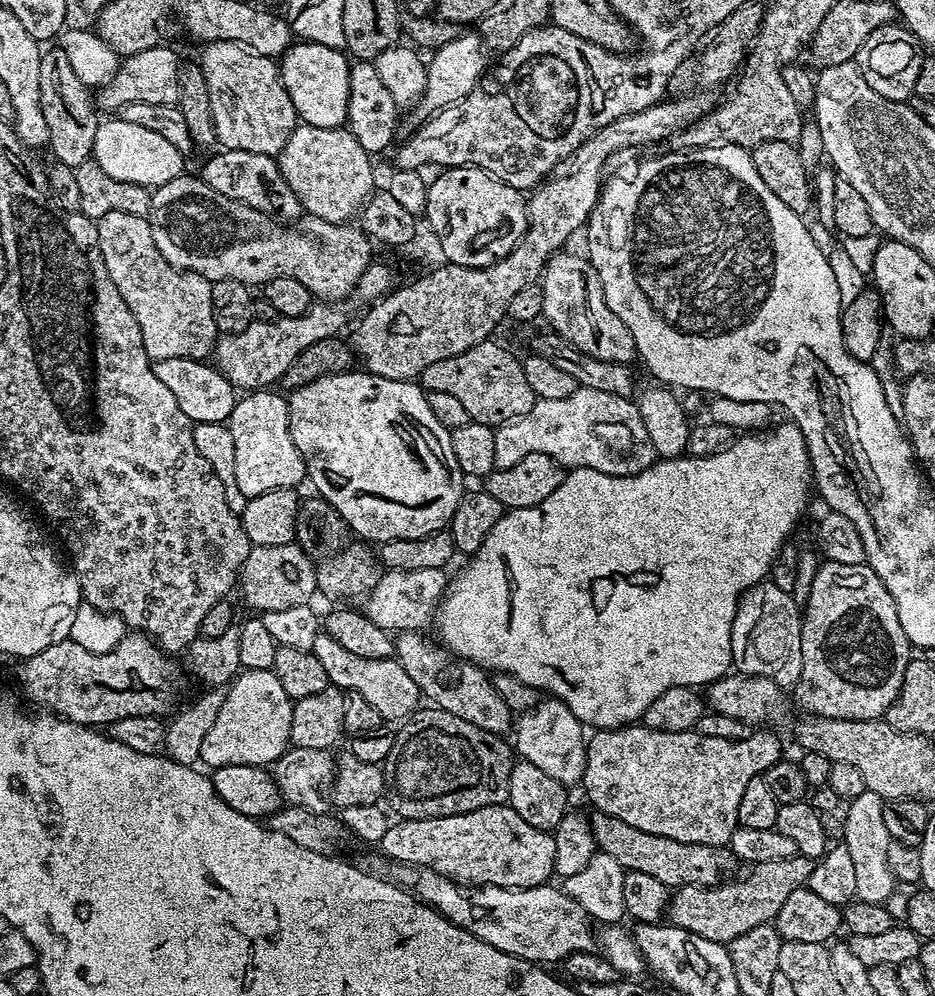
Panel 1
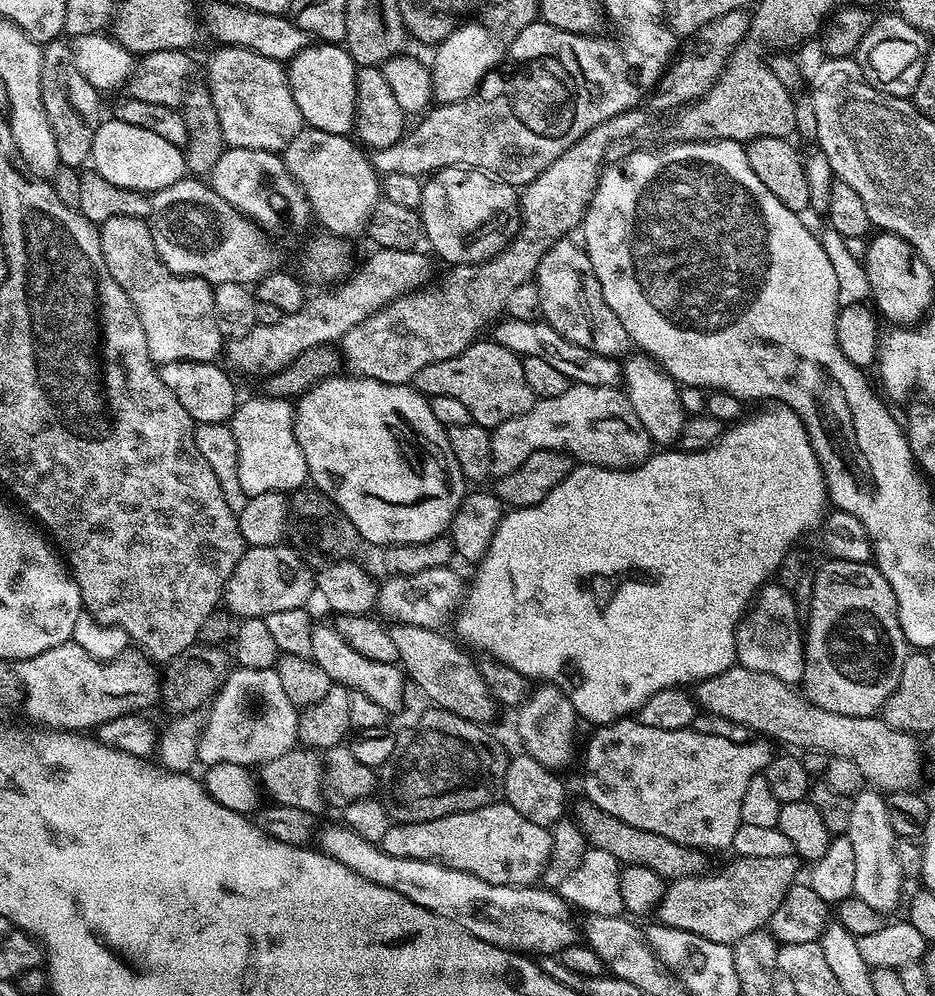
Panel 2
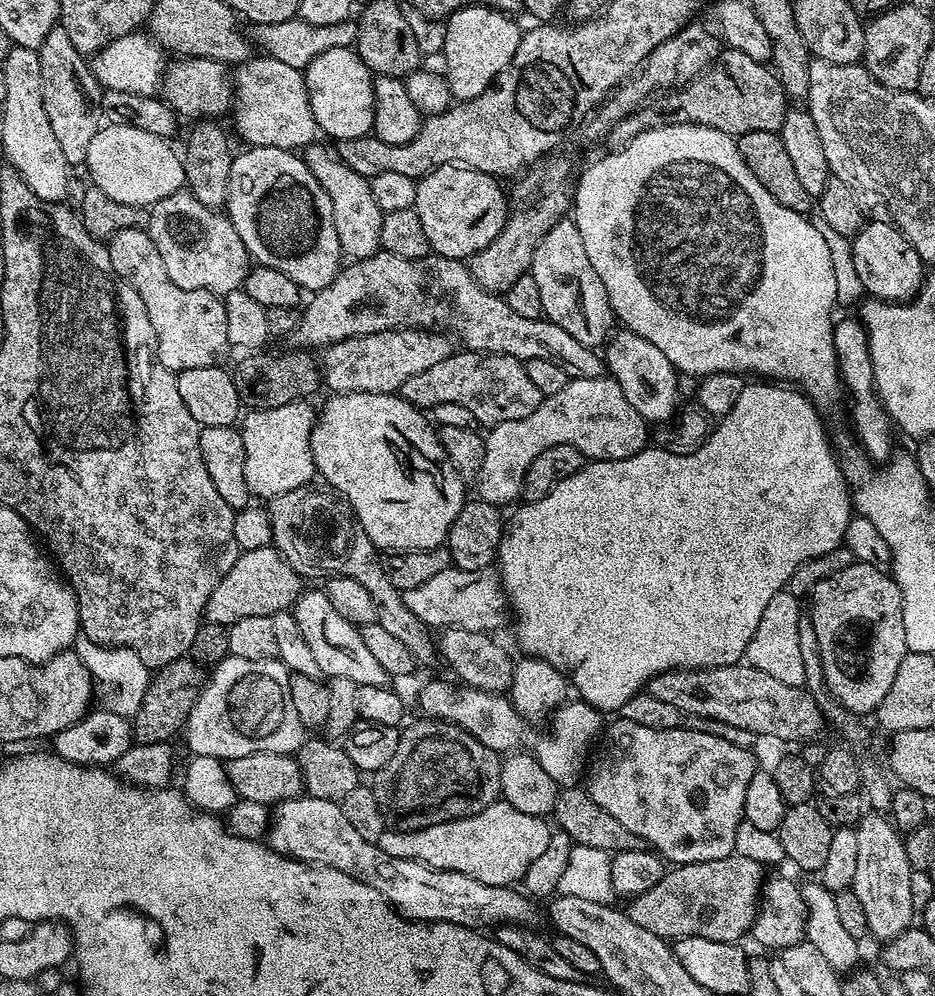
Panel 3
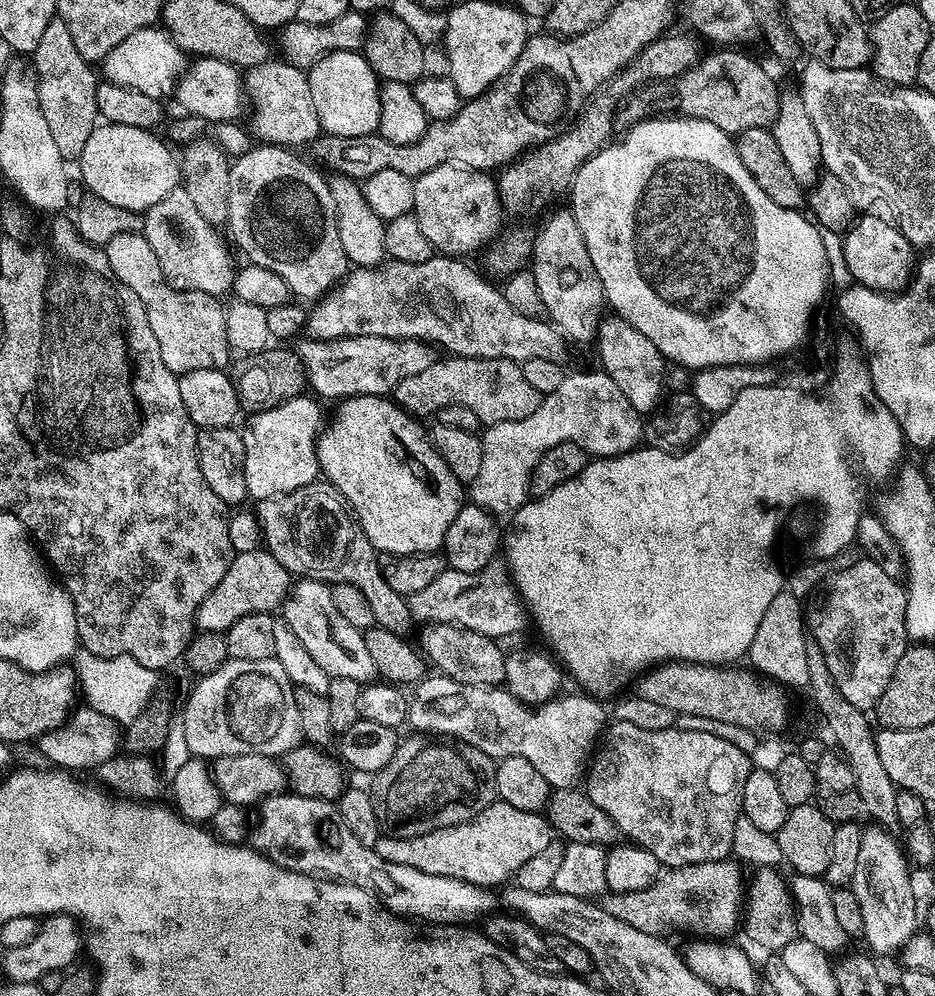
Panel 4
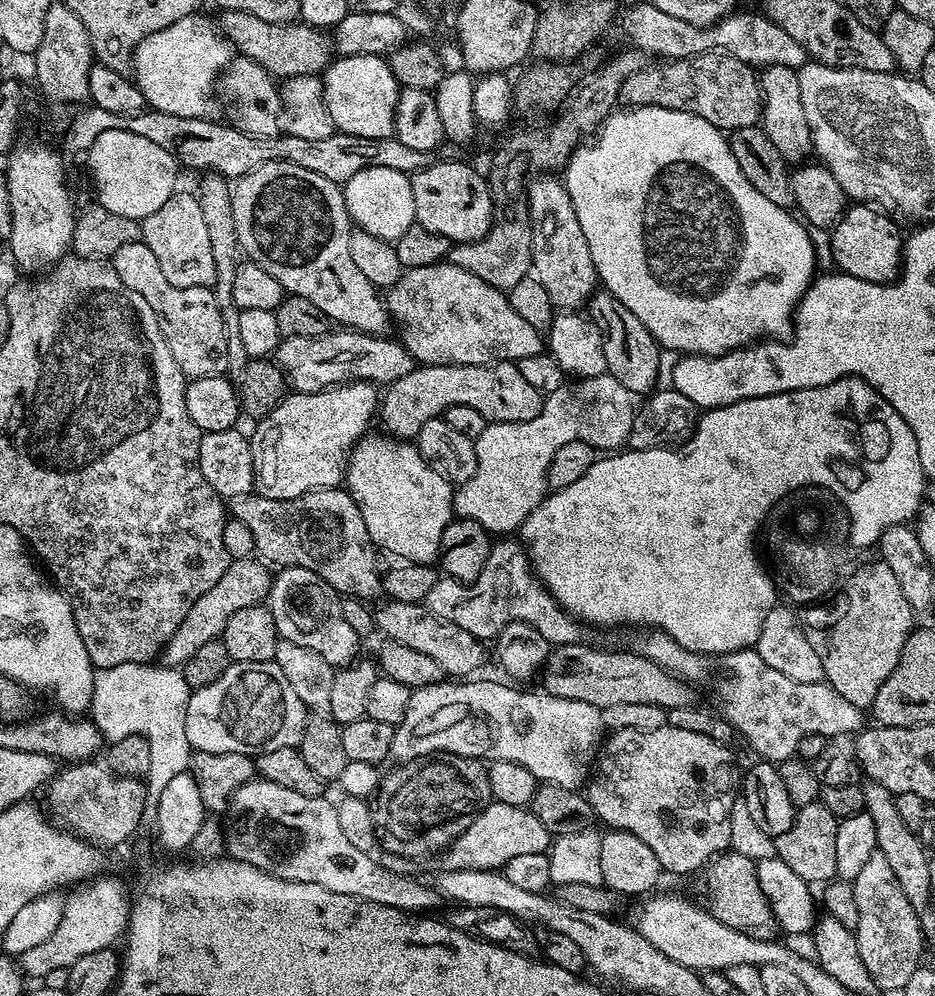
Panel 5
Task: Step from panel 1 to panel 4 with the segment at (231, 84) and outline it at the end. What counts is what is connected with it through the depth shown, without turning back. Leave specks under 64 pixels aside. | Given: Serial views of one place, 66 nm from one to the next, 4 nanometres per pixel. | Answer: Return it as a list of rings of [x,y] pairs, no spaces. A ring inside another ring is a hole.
[[[273,58],[265,64],[247,69],[246,86],[260,103],[255,135],[260,135],[263,143],[296,150],[299,144],[307,146],[321,135],[320,119],[314,110],[314,98],[310,98],[310,82],[305,69],[296,68],[283,59]]]

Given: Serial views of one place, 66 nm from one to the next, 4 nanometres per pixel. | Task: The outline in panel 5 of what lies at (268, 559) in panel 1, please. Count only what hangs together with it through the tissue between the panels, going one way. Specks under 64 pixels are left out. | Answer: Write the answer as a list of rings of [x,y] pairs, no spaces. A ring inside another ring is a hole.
[[[259,559],[232,560],[226,574],[222,574],[222,578],[218,578],[218,582],[214,582],[214,586],[210,586],[210,590],[206,590],[206,594],[202,594],[202,598],[198,598],[194,606],[190,606],[186,618],[182,618],[182,626],[178,626],[170,642],[166,642],[162,653],[163,663],[168,666],[183,666],[190,658],[190,654],[198,650],[198,646],[221,639],[230,614],[244,609],[245,606],[264,604],[267,601],[272,577],[269,565]]]

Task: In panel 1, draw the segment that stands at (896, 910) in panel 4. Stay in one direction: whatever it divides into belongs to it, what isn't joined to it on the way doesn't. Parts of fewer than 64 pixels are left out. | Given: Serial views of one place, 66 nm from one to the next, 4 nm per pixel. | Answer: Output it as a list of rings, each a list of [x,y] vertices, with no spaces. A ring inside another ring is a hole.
[[[866,791],[858,794],[858,798],[854,798],[851,802],[842,842],[850,850],[854,861],[854,871],[858,882],[856,895],[859,899],[871,904],[887,905],[892,891],[898,888],[898,881],[890,870],[890,862],[888,861],[888,851],[893,841],[890,838],[890,830],[886,830],[886,821],[882,818],[884,801],[878,794]]]

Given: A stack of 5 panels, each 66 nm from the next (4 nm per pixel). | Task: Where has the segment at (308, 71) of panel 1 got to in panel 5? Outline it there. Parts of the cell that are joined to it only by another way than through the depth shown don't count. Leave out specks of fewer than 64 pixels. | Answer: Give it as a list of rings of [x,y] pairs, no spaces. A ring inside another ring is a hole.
[[[337,55],[322,73],[324,101],[335,131],[362,138],[386,138],[395,133],[393,118],[401,84],[382,56]]]

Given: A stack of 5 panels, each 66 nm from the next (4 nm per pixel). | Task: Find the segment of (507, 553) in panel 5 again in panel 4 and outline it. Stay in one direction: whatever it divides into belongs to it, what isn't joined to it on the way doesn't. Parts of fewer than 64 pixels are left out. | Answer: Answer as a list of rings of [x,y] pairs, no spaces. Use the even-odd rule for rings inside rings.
[[[500,558],[490,561],[486,567],[484,567],[482,570],[478,570],[474,574],[466,574],[465,572],[459,572],[453,568],[445,567],[444,572],[442,574],[438,574],[438,578],[434,578],[434,582],[430,582],[430,586],[426,586],[424,589],[418,590],[418,594],[407,597],[407,602],[408,608],[417,621],[420,619],[420,622],[427,622],[429,624],[457,624],[466,630],[474,630],[478,634],[482,634],[483,636],[491,636],[493,638],[501,638],[500,636],[512,636],[515,634],[515,632],[522,631],[524,628],[524,623],[526,623],[527,620],[530,620],[530,612],[526,607],[525,600],[520,596],[520,589],[516,587],[516,583],[513,580],[510,568],[508,564]]]

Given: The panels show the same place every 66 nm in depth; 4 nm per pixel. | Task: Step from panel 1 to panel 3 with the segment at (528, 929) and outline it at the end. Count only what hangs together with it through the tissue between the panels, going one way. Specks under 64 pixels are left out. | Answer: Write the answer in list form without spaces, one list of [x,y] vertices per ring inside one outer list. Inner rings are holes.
[[[305,795],[275,805],[266,843],[279,856],[288,856],[291,860],[301,860],[313,866],[327,866],[358,878],[366,886],[374,886],[374,890],[386,897],[397,912],[410,920],[437,920],[484,930],[487,924],[528,926],[536,916],[532,909],[533,901],[519,891],[516,893],[515,887],[490,886],[466,874],[442,872],[413,860],[395,860],[381,850],[379,843],[366,842],[366,838],[350,826],[346,814],[334,800]]]

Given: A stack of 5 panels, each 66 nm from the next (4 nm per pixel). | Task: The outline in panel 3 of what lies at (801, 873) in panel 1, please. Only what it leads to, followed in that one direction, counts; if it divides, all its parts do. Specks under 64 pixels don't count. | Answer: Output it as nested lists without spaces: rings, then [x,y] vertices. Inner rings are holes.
[[[735,854],[714,862],[681,864],[665,871],[658,886],[652,886],[646,894],[631,897],[626,913],[630,922],[669,942],[681,936],[697,936],[734,944],[751,933],[765,883],[765,865]]]

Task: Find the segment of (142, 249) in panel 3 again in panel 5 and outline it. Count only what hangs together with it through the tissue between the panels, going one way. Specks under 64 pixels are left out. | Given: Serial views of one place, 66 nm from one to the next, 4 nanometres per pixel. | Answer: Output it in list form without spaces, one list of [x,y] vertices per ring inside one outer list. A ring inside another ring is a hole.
[[[143,239],[119,248],[111,256],[110,263],[118,278],[122,278],[122,282],[130,290],[134,290],[134,294],[142,294],[150,310],[154,310],[166,346],[170,346],[170,354],[174,362],[178,362],[185,378],[210,378],[225,375],[229,371],[227,368],[230,332],[229,329],[228,332],[224,329],[226,321],[219,313],[212,288],[176,288],[166,282],[166,274],[162,274],[158,258],[154,258],[150,246],[146,246]]]

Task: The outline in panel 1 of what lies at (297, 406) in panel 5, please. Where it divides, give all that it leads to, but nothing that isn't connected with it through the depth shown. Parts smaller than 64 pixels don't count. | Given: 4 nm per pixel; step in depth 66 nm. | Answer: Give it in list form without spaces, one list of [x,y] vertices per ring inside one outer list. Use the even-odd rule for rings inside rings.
[[[252,390],[241,395],[226,421],[234,437],[236,491],[250,498],[266,494],[266,490],[296,488],[306,480],[304,459],[290,438],[288,401],[272,391],[276,390]]]

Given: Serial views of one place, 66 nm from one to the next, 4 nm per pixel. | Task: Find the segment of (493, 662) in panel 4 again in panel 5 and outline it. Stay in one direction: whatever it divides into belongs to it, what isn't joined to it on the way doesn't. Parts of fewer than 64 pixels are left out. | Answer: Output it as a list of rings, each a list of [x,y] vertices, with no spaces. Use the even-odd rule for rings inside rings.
[[[388,600],[379,609],[374,612],[376,618],[376,627],[387,639],[394,642],[402,642],[410,646],[413,650],[419,650],[420,653],[434,658],[438,666],[452,678],[472,678],[477,675],[476,672],[484,664],[485,645],[470,630],[462,630],[462,626],[454,626],[446,618],[438,618],[423,603],[407,604],[397,600]]]

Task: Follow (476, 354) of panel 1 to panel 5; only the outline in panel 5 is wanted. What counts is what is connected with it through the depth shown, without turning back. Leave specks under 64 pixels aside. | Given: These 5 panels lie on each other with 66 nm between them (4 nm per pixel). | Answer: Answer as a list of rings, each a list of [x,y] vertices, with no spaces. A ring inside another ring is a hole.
[[[497,362],[495,364],[420,364],[413,366],[410,374],[402,374],[393,384],[383,389],[382,399],[378,404],[378,420],[384,423],[383,431],[396,440],[411,441],[426,426],[426,422],[443,417],[450,406],[470,406],[478,410],[482,418],[493,424],[513,424],[526,422],[534,418],[542,410],[545,393],[534,390],[526,378],[522,378],[522,370],[516,362]]]

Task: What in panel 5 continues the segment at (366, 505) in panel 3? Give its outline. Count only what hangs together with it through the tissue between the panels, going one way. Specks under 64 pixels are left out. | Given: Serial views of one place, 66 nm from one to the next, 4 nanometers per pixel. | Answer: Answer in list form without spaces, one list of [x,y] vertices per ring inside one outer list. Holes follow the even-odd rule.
[[[365,434],[361,436],[356,441],[349,455],[346,465],[346,491],[354,498],[358,510],[362,514],[362,522],[366,522],[366,530],[370,530],[370,538],[377,549],[389,552],[390,554],[402,554],[402,558],[410,558],[410,562],[432,564],[439,557],[442,534],[449,522],[454,518],[454,485],[446,478],[442,478],[442,474],[438,474],[438,470],[434,470],[426,463],[420,451],[416,449],[415,443],[406,440],[395,440],[387,434],[379,434],[380,436],[372,435]]]

